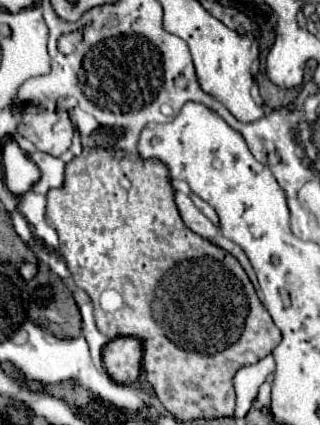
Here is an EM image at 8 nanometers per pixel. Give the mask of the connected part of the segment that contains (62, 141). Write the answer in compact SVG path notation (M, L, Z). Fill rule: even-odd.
M65 111L23 113L17 133L27 137L39 151L59 157L71 147L73 123Z

